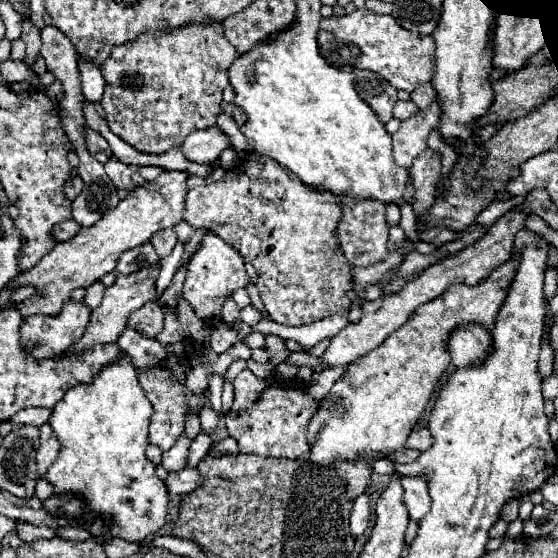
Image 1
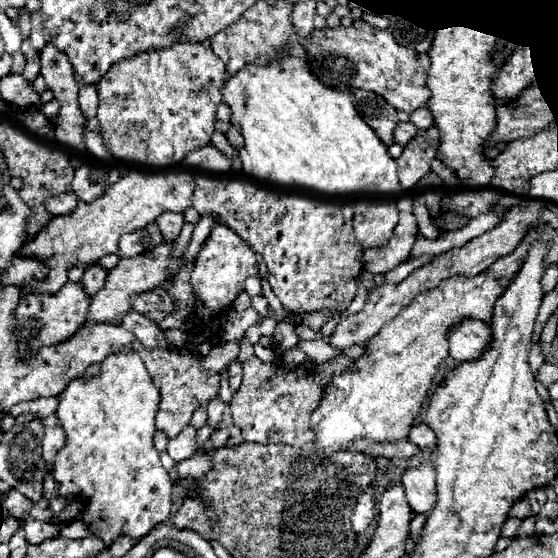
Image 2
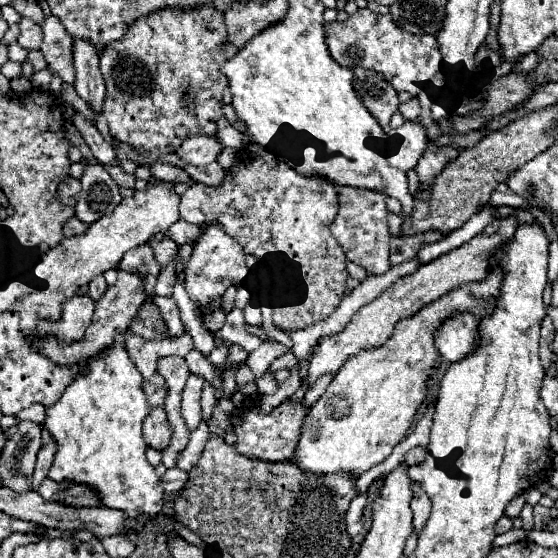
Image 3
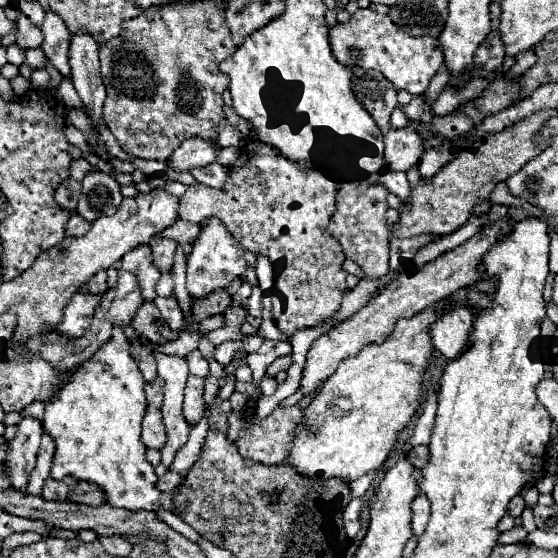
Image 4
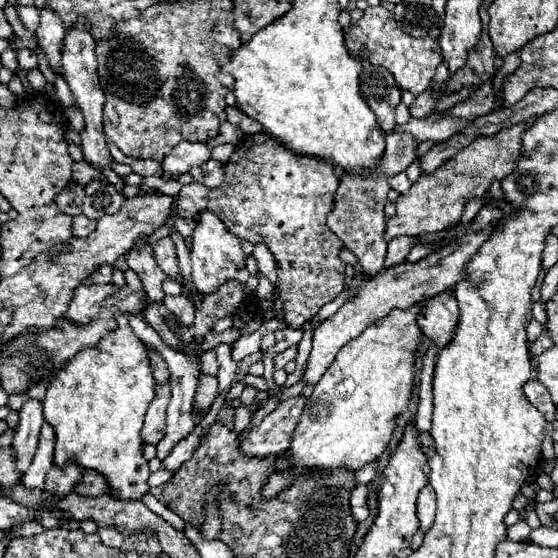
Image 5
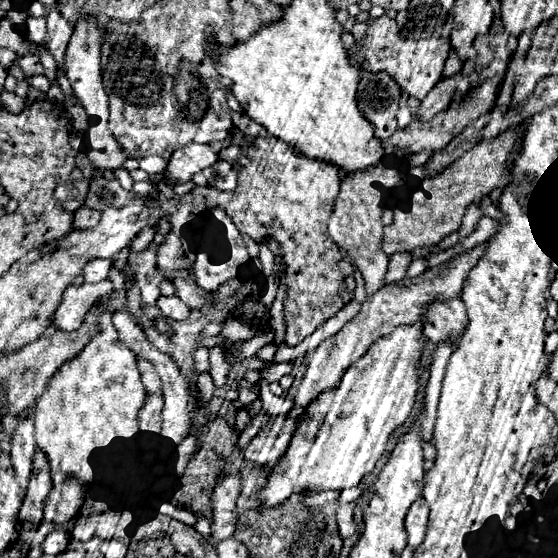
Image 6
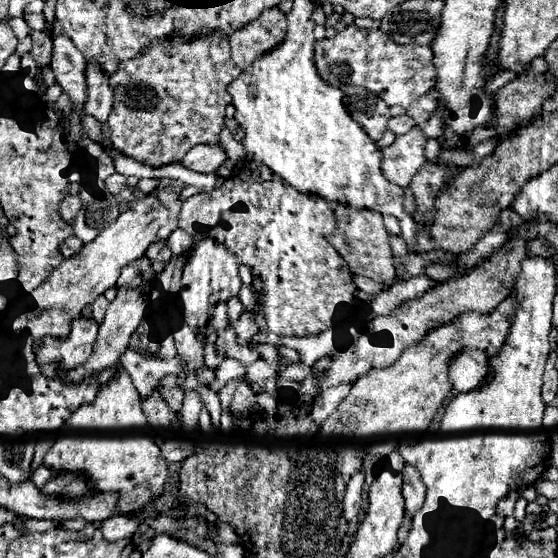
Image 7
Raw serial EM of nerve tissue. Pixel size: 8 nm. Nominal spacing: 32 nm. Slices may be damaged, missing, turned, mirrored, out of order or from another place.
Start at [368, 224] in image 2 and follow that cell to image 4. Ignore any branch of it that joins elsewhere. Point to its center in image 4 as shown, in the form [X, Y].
[360, 225]

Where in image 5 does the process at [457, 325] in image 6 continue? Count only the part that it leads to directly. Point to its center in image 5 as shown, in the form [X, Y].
[440, 312]

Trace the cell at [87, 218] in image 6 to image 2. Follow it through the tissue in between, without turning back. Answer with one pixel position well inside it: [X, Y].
[63, 205]

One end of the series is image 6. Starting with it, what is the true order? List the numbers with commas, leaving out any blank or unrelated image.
6, 5, 4, 3, 7, 1, 2

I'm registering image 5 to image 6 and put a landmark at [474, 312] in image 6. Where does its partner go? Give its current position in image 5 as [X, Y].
[463, 308]

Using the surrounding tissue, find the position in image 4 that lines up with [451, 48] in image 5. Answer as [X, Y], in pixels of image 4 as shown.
[456, 45]

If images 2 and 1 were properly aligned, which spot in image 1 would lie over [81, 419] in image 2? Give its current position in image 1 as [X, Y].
[77, 428]

